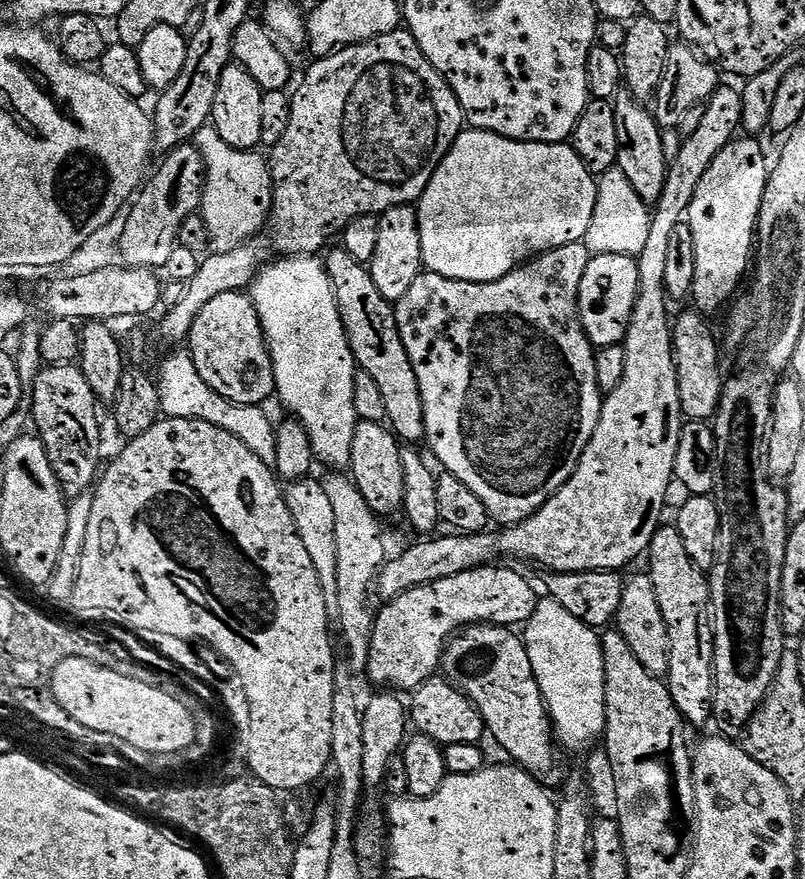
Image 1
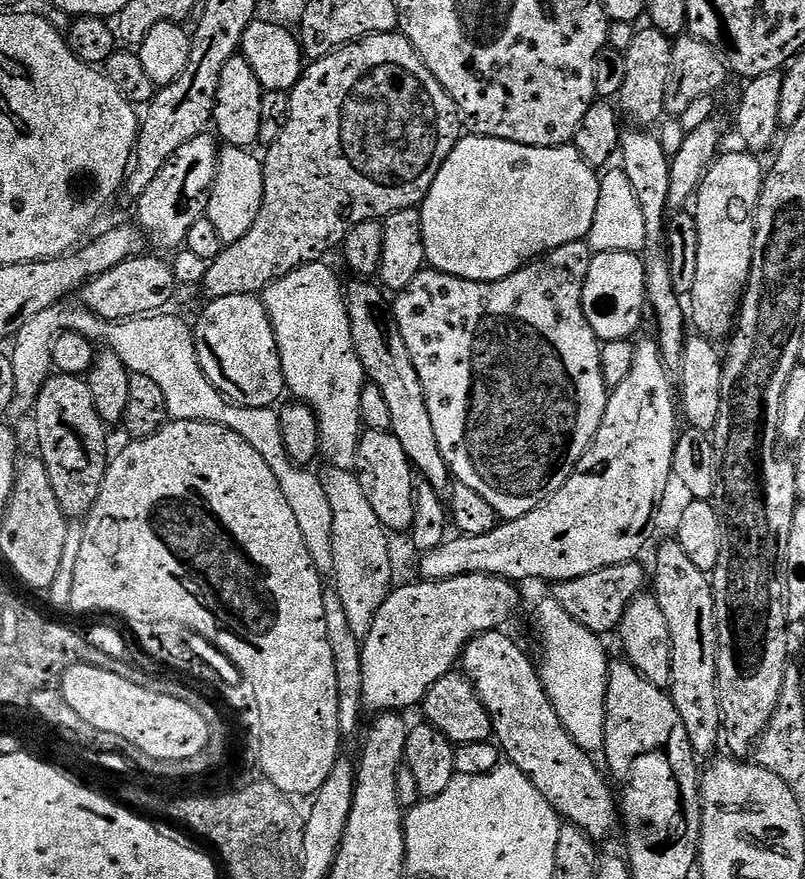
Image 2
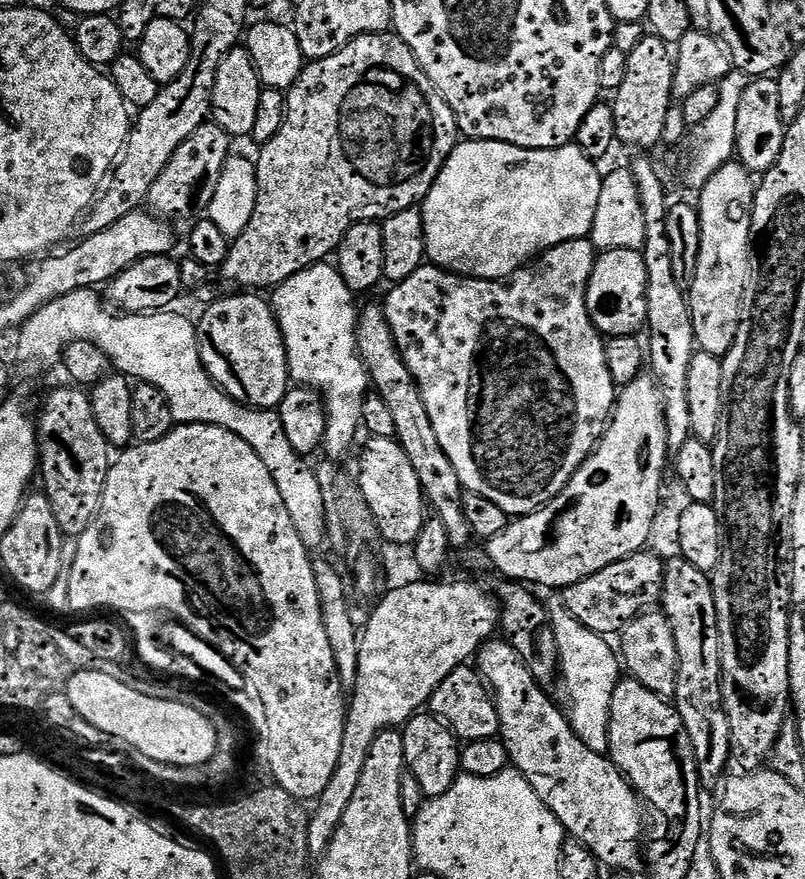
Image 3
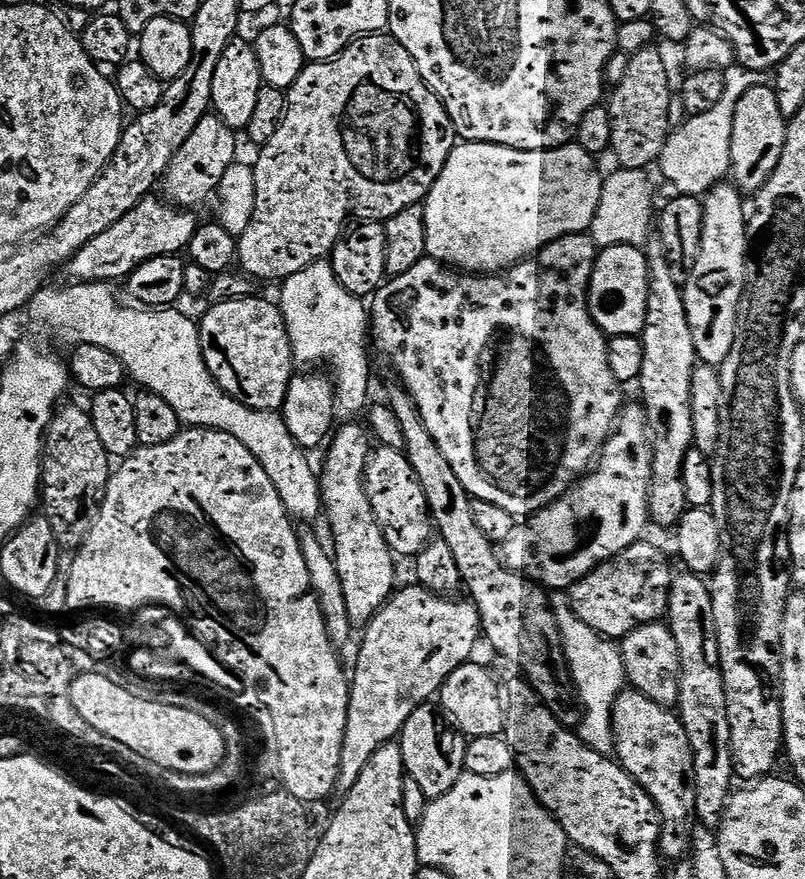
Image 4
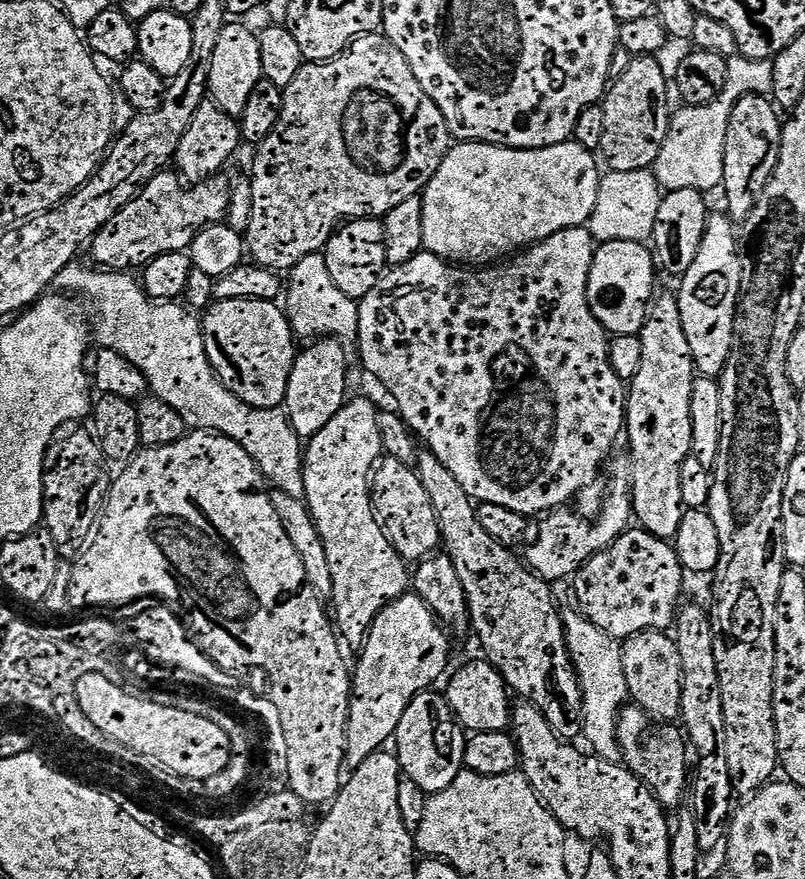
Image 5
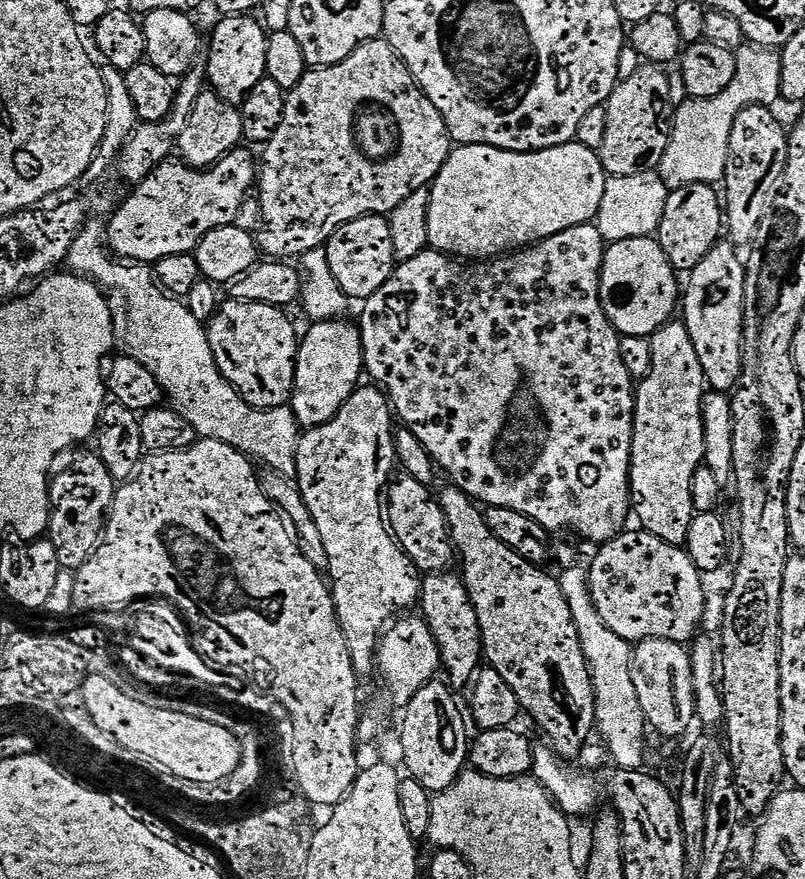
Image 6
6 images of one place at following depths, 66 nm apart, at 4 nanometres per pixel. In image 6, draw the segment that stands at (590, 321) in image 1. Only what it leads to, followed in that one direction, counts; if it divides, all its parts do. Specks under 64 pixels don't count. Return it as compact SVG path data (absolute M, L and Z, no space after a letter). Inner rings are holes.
M643 236L642 238L626 238L613 240L604 249L604 266L600 271L600 301L604 306L604 313L616 327L621 337L645 336L651 338L665 324L677 315L678 305L682 300L682 284L678 281L678 273L672 267L666 250L660 245L659 239Z

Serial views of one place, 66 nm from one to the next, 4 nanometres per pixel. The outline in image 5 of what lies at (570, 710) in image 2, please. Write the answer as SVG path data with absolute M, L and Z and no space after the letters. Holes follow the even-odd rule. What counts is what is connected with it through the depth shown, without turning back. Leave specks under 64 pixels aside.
M575 607L560 608L560 616L564 619L564 633L568 638L568 652L572 655L572 664L576 667L576 676L580 679L580 688L584 691L584 730L583 739L588 739L588 744L593 753L601 760L608 760L611 764L620 764L622 753L620 751L619 722L620 714L629 703L626 674L624 673L624 650L621 641L613 636L607 636L594 622L590 622Z

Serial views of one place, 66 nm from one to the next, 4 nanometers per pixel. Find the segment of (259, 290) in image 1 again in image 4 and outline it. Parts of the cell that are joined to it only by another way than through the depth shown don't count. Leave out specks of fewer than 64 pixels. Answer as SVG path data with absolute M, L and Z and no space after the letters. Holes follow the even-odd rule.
M327 259L317 260L316 263L298 270L298 274L287 276L279 285L280 300L278 307L284 325L290 338L292 347L292 359L297 365L308 364L304 366L324 366L320 364L329 364L331 375L334 377L336 385L336 403L339 411L344 412L346 417L352 418L355 412L363 413L369 407L368 400L368 379L372 372L368 369L368 348L370 352L370 312L366 307L365 301L361 297L350 294L338 282L334 274L331 263Z

